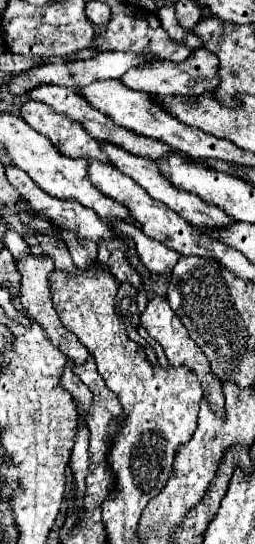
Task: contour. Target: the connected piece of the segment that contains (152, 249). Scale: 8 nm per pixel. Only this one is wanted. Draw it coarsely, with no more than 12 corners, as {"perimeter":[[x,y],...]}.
{"perimeter":[[113,221],[113,231],[135,241],[147,271],[171,275],[181,253],[163,247],[127,221]]}

